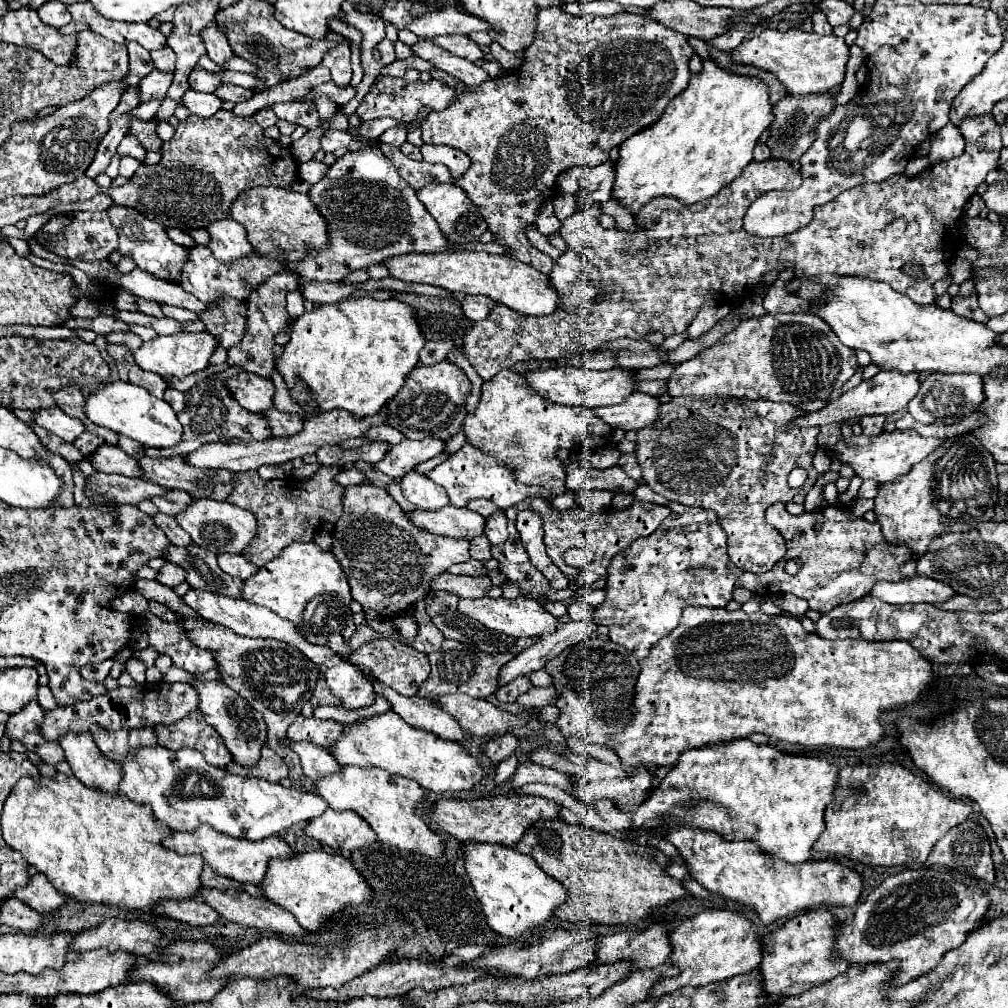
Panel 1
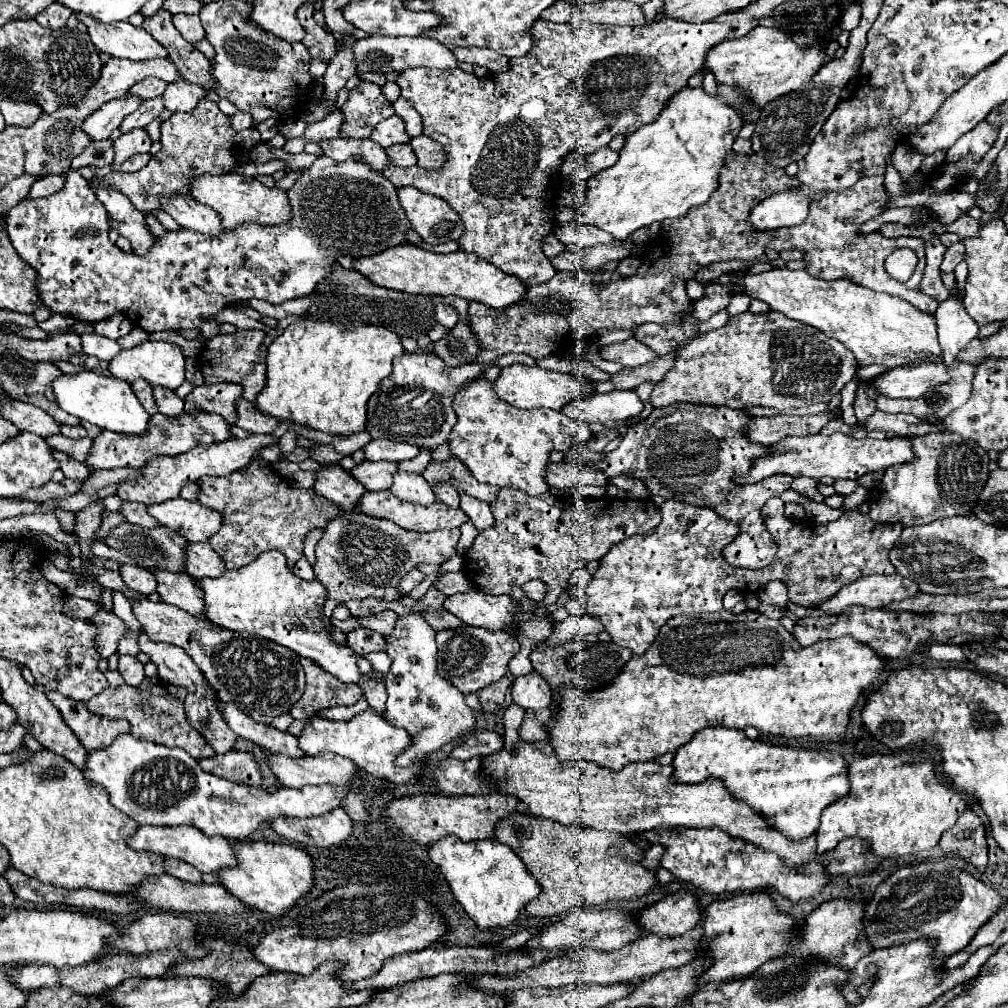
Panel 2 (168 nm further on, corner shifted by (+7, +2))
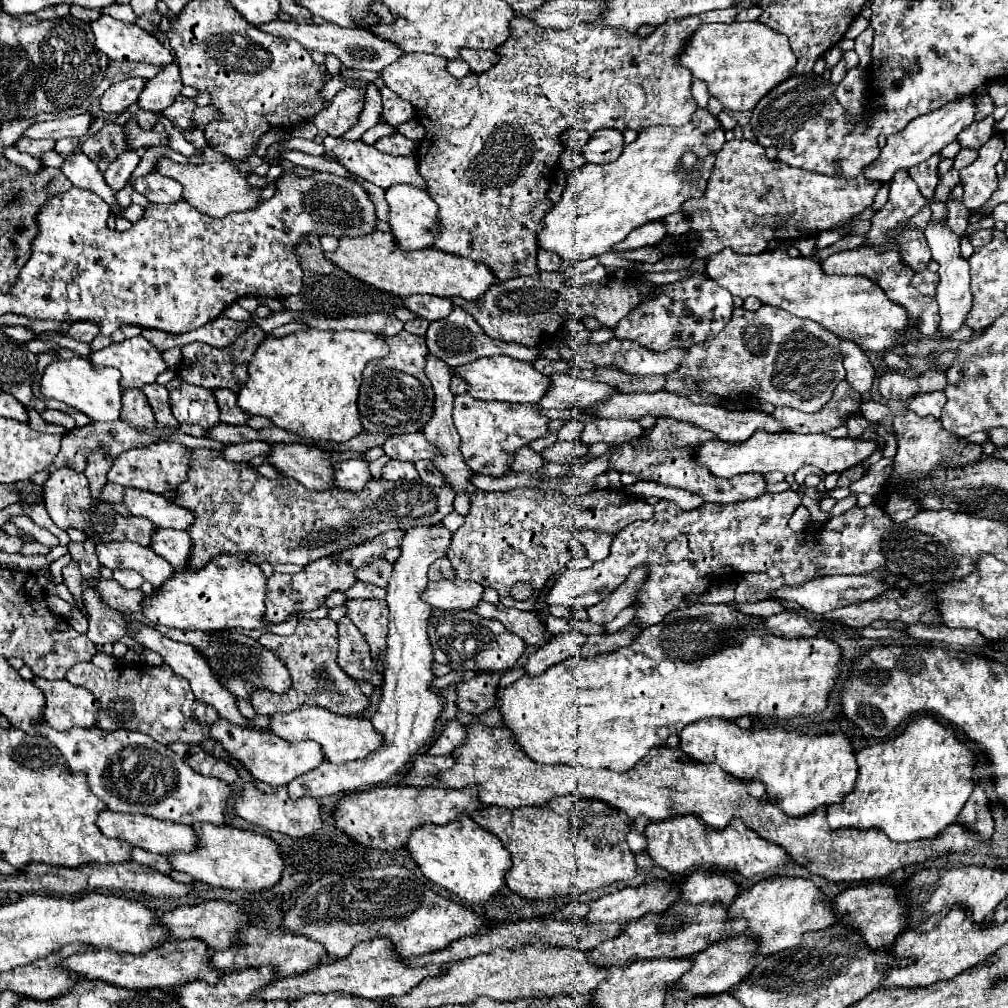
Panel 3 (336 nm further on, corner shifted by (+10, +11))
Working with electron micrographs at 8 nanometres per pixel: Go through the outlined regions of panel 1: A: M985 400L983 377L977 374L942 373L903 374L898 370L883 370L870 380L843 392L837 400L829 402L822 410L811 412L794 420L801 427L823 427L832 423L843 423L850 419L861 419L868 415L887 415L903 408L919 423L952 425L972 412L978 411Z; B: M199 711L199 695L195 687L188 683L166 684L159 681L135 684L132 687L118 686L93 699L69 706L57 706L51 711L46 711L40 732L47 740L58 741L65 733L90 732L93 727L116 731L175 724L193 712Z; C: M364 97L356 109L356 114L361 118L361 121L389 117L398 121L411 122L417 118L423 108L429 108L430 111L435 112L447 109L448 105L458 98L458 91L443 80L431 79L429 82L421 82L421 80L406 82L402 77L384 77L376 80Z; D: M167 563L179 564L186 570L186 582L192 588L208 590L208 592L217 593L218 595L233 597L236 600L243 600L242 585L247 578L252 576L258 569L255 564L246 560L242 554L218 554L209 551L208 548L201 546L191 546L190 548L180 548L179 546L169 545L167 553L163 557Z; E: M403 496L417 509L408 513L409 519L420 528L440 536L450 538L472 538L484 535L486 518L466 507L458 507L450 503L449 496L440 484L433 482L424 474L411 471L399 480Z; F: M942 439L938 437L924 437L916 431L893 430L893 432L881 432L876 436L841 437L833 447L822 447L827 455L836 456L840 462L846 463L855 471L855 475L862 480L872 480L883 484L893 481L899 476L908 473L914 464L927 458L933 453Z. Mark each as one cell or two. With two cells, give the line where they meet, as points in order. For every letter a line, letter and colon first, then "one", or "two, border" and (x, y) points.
A: two, border (921, 375), (918, 378), (919, 387), (908, 402), (907, 407)
B: one
C: one
D: two, border (217, 555), (216, 562), (220, 569), (230, 575), (239, 577), (243, 581)
E: two, border (449, 502), (439, 509), (417, 509)
F: one

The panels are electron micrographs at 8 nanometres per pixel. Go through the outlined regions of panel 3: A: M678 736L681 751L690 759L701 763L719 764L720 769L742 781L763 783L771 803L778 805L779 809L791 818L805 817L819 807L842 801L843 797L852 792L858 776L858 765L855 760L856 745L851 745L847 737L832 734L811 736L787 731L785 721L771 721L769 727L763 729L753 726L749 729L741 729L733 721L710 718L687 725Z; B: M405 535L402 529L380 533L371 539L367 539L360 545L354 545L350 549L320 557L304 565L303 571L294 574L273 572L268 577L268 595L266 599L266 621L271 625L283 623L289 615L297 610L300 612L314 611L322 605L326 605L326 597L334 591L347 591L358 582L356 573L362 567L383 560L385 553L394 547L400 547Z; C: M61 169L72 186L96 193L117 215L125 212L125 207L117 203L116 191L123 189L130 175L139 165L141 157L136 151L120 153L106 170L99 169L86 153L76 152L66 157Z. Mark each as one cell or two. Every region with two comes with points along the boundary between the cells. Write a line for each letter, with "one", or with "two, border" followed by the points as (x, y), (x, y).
A: one
B: one
C: two, border (104, 170), (104, 180), (116, 190)

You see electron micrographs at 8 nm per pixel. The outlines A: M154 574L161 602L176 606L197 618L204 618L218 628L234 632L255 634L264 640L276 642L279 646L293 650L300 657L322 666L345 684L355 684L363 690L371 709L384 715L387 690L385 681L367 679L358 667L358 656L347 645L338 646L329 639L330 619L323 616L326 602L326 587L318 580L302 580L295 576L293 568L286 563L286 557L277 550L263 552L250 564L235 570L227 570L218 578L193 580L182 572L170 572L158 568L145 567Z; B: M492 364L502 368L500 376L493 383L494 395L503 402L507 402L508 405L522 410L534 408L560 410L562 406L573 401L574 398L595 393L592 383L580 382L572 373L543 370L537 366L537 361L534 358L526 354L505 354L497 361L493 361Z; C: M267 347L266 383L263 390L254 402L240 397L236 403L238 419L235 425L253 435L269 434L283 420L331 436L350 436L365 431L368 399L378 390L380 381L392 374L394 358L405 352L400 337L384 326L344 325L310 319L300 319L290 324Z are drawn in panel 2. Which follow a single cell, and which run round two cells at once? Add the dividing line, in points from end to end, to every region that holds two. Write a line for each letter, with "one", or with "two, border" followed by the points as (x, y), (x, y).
A: two, border (194, 580), (196, 586), (201, 591), (204, 603), (204, 617)
B: two, border (536, 365), (511, 363), (502, 368)
C: two, border (253, 402), (260, 411), (272, 415), (279, 421)

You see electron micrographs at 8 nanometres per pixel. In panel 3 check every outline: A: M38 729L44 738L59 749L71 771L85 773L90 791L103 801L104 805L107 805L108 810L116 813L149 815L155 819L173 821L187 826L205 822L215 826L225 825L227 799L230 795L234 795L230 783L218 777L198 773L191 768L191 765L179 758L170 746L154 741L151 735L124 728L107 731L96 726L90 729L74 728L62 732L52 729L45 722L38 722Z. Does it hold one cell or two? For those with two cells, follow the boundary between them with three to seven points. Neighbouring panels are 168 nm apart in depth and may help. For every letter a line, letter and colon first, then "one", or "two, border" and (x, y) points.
A: one

